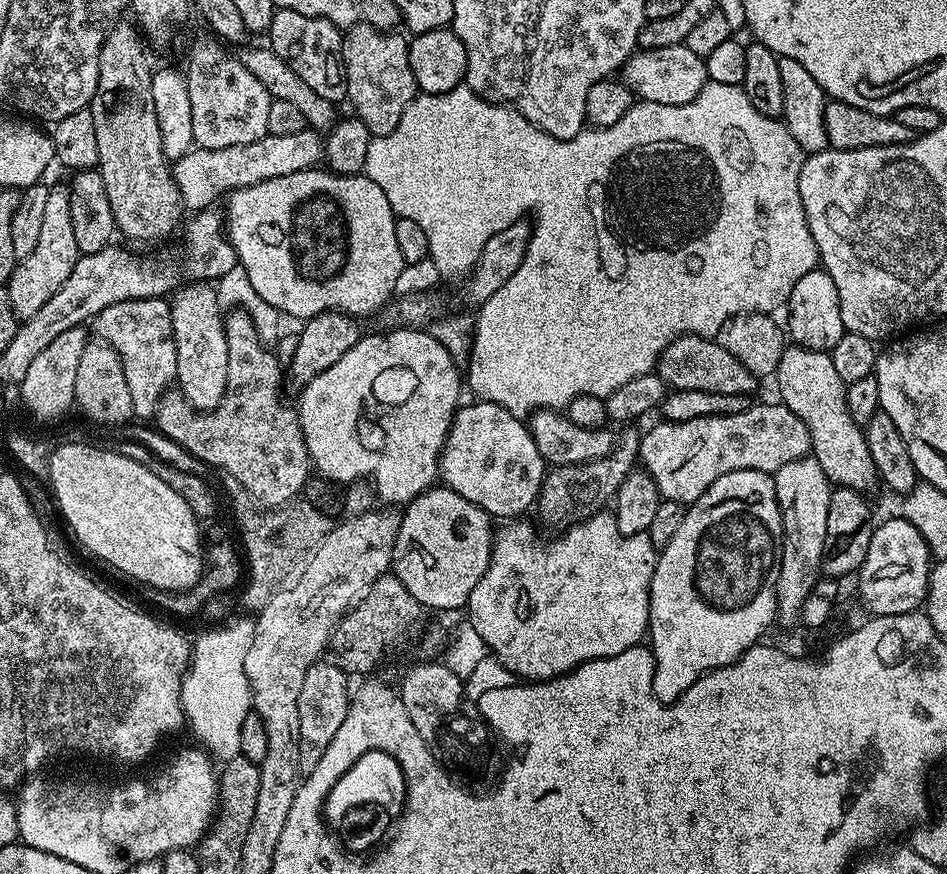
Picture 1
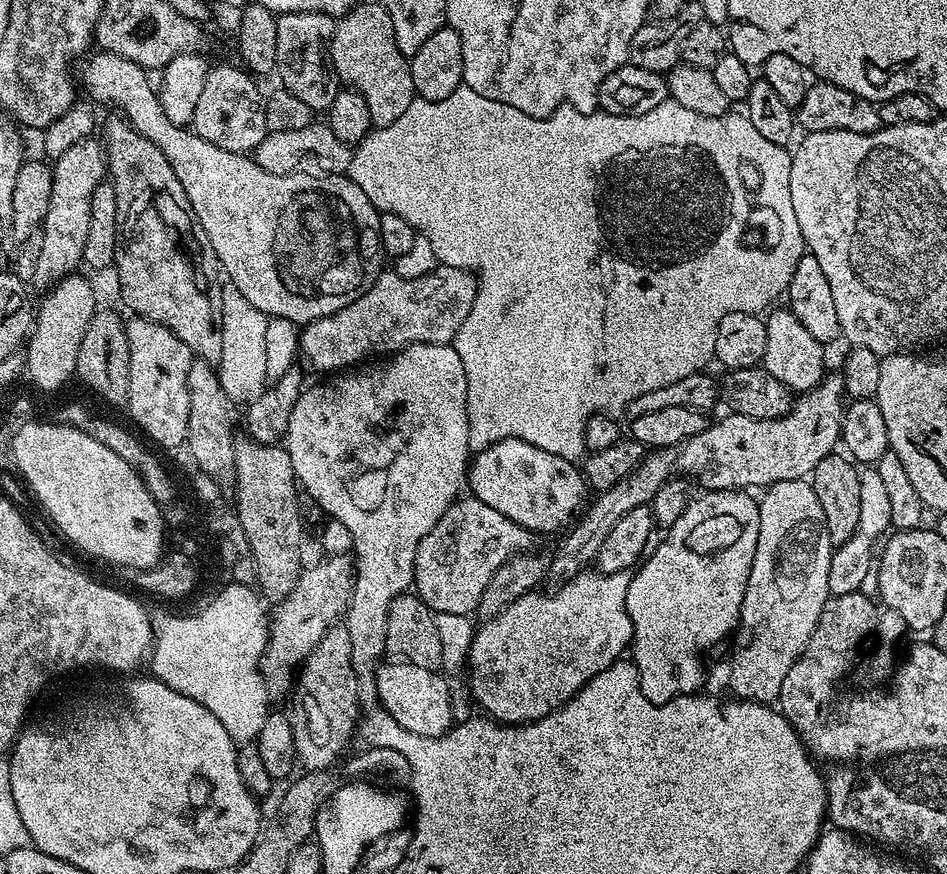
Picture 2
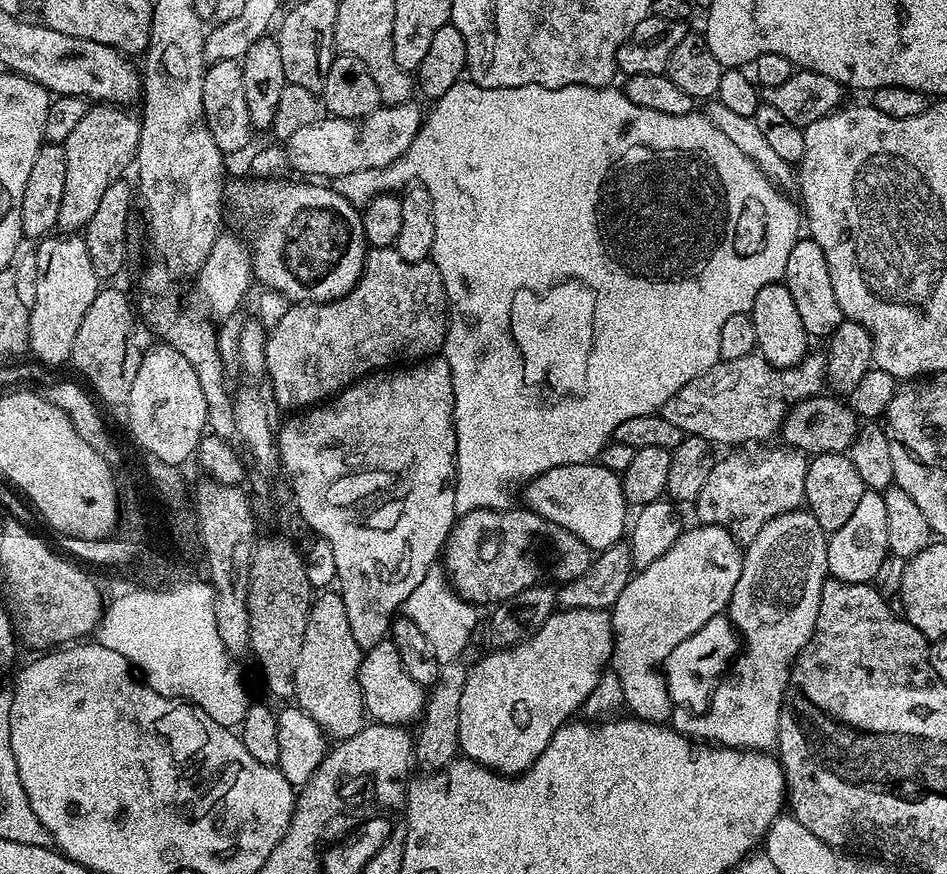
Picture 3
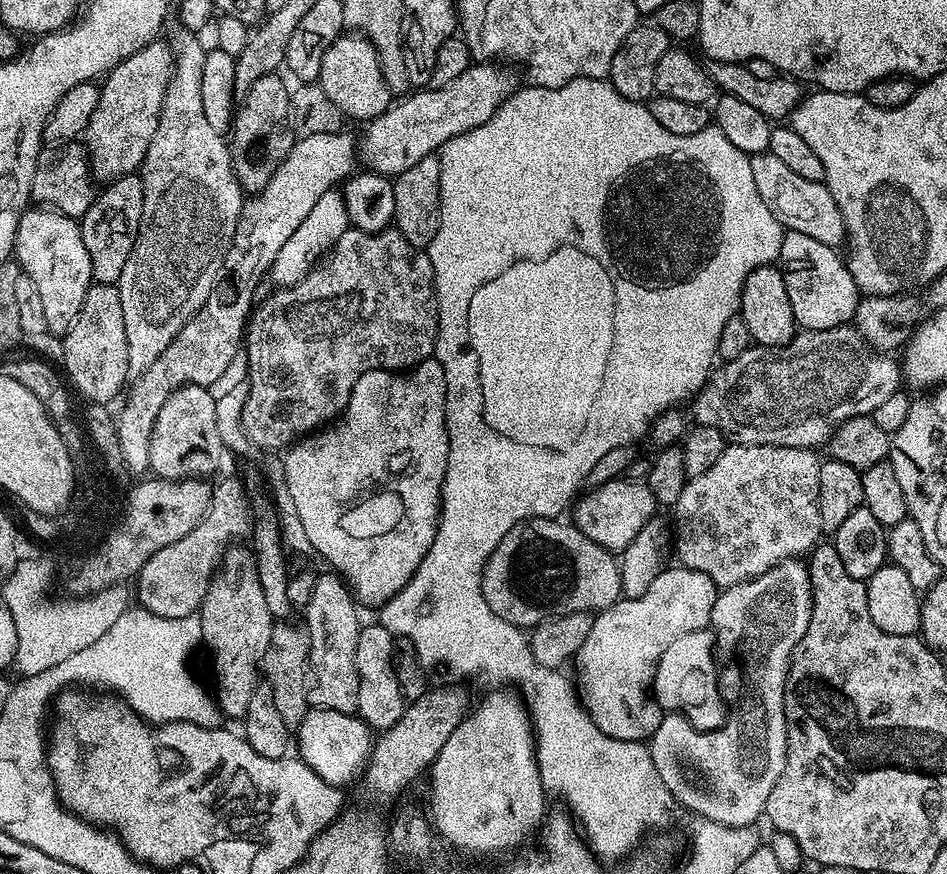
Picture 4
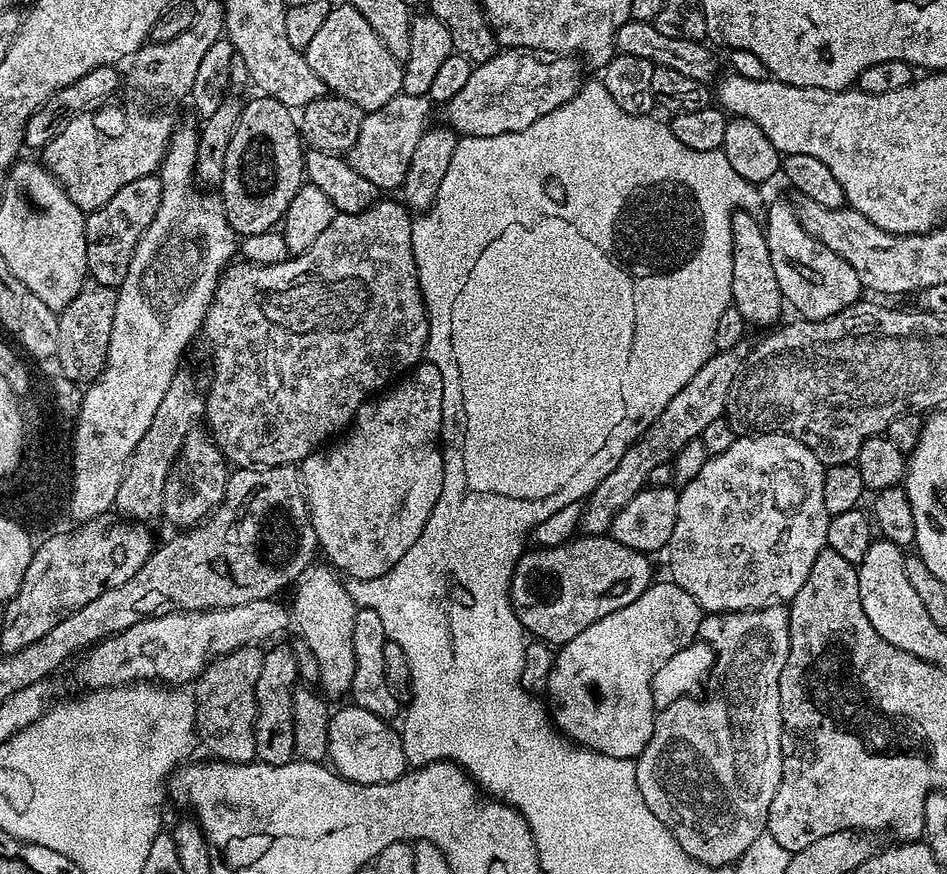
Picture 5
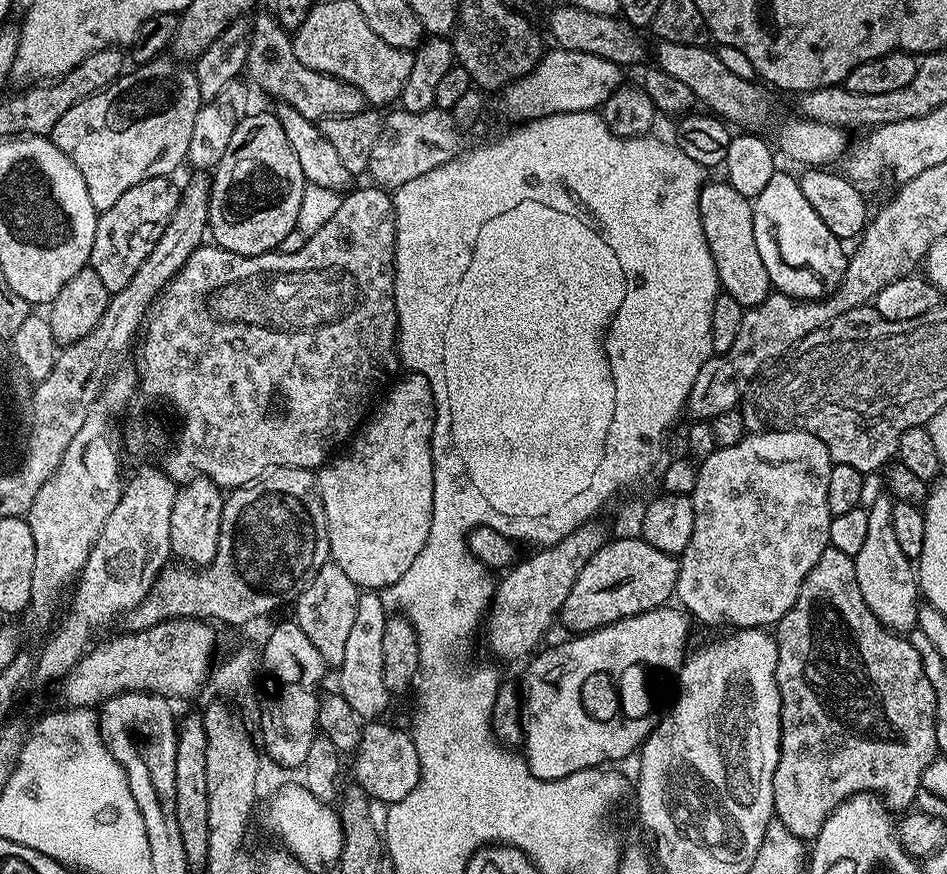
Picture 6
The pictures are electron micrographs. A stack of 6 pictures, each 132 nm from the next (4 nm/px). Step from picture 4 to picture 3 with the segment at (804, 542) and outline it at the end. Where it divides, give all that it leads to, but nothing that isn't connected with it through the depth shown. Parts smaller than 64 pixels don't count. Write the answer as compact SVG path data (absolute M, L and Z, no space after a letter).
M791 447L768 448L757 456L747 456L747 451L740 450L737 456L728 456L725 460L717 459L710 470L710 478L706 478L706 486L702 486L702 494L694 502L694 508L700 517L699 523L717 524L732 533L737 541L747 542L756 537L775 516L784 512L797 511L804 504L806 490L806 470L809 457L805 453Z

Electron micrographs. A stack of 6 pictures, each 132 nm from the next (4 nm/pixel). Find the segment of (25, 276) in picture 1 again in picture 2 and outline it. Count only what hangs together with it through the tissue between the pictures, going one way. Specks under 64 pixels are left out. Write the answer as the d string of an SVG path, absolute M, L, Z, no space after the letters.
M89 138L70 146L66 154L55 157L51 165L52 189L50 210L40 229L42 250L38 250L38 262L34 266L31 283L47 290L64 276L73 275L81 267L86 250L86 233L90 230L90 198L98 185L105 183L108 157L99 139Z

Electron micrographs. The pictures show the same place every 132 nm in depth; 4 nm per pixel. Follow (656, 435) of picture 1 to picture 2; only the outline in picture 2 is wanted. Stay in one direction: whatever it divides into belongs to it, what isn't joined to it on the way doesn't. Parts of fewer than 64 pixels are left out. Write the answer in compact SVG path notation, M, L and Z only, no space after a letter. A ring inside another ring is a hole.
M825 378L817 388L797 395L791 410L782 418L759 420L735 414L724 414L720 421L709 423L702 434L684 441L671 453L675 471L685 478L691 478L701 489L710 492L734 492L737 490L763 490L774 482L790 482L811 477L822 462L822 458L833 455L840 444L840 427L846 407L846 393L843 379ZM666 448L649 451L644 461L630 475L622 478L622 482L610 486L610 490L599 493L595 497L597 500L587 505L579 519L559 537L561 540L556 553L551 553L547 573L549 581L563 582L583 571L592 561L595 561L598 550L602 550L602 542L606 542L608 531L612 529L614 522L618 522L618 518L622 518L622 514L626 514L626 510L634 510L634 506L643 504L651 505L654 494L658 494L660 487L670 479L668 456L670 452Z

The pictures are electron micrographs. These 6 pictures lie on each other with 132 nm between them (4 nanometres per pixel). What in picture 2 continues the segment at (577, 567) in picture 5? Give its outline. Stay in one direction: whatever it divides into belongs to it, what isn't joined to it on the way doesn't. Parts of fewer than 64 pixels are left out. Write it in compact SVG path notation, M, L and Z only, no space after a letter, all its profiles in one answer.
M468 494L463 498L458 498L438 518L434 530L422 538L422 542L416 551L414 558L414 592L424 601L426 607L433 612L445 612L446 614L458 614L468 616L476 612L482 592L489 585L494 577L494 572L510 559L511 556L533 547L533 533L527 532L518 522L510 522L506 514L498 514L498 510L493 510L486 506L486 502L477 500L475 496Z

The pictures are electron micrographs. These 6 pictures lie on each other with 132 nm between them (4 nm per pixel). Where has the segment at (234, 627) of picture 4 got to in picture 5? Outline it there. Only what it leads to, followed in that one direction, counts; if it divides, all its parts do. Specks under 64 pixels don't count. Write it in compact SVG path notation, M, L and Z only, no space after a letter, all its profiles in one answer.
M251 646L215 657L194 681L196 697L196 734L201 745L209 748L217 760L247 764L256 760L254 722L256 721L256 687L262 670L264 652Z

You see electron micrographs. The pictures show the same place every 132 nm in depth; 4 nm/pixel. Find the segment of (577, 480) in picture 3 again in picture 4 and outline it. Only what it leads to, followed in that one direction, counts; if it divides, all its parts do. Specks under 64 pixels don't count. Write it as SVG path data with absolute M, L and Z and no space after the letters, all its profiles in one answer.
M617 478L599 484L585 493L585 496L581 495L574 504L575 526L582 534L586 534L586 538L590 538L590 542L598 542L598 546L613 554L627 553L628 547L636 543L641 530L653 523L652 515L658 511L654 494L649 490L647 483L639 480Z

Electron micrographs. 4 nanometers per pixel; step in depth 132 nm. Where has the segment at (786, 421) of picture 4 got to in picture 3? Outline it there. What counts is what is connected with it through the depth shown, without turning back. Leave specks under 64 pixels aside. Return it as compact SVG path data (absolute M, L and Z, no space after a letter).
M753 354L737 360L721 360L710 370L703 372L698 378L686 382L670 402L666 402L659 410L659 416L666 418L666 422L678 426L685 436L697 436L706 438L713 445L740 444L736 446L748 446L751 440L768 440L772 435L779 433L784 426L784 419L788 409L800 400L806 400L811 396L819 396L826 388L826 360L823 355L809 354L804 357L802 363L795 368L776 368L770 362L766 362L763 356Z

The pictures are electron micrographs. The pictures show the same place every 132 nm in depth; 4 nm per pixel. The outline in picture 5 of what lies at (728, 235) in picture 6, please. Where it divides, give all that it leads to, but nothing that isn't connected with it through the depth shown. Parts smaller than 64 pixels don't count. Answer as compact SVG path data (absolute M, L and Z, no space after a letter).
M737 210L732 214L732 261L734 262L734 278L732 279L732 307L738 310L738 314L742 314L745 325L752 326L752 324L757 324L758 327L767 329L769 326L775 325L776 319L780 316L780 311L785 311L786 301L782 290L778 286L778 277L774 275L774 265L770 263L770 246L766 246L766 238L764 237L764 229L762 227L761 221L756 221L751 211L748 210Z

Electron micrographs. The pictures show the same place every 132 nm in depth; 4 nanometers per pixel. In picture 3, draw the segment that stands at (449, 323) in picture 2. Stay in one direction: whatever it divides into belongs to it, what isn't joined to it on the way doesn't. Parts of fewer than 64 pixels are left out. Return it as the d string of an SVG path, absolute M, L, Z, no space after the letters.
M395 247L391 248L372 248L369 251L367 258L364 259L364 273L360 276L360 280L358 281L352 289L345 294L342 298L338 298L337 300L327 300L324 304L297 304L293 303L291 308L286 310L286 314L283 315L281 319L279 319L278 324L273 328L267 329L265 338L264 338L264 370L266 373L266 384L272 388L272 399L276 404L279 405L281 409L287 410L287 408L292 408L288 410L307 410L321 402L327 401L329 398L336 395L337 392L343 392L345 388L350 384L355 384L357 380L362 376L369 375L373 370L384 370L389 366L395 365L397 362L419 362L427 357L437 355L443 349L444 339L446 338L446 330L448 329L448 295L446 294L446 290L444 289L444 279L442 278L442 274L438 274L438 270L435 268L431 259L423 260L422 262L418 262L415 264L414 262L406 262L402 258L402 254L398 254L395 250Z

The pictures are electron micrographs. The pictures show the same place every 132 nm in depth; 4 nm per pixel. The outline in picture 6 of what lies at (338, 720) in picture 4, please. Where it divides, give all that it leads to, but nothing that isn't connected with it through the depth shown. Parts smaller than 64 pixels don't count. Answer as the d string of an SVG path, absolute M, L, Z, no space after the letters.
M372 722L363 729L361 744L357 746L352 764L355 783L362 786L362 790L373 801L381 800L384 806L402 802L406 794L420 785L420 763L418 750L414 750L414 742L407 731L391 728L384 722Z

